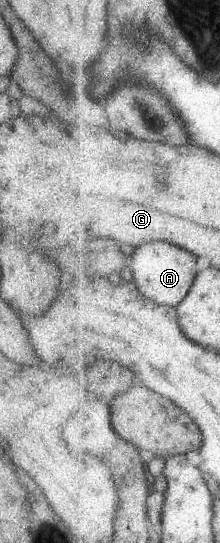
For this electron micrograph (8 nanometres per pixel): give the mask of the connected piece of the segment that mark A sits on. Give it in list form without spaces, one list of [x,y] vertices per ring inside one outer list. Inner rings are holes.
[[[151,241],[135,251],[130,269],[141,294],[158,305],[177,308],[187,298],[200,273],[197,257],[183,247],[163,241]]]

